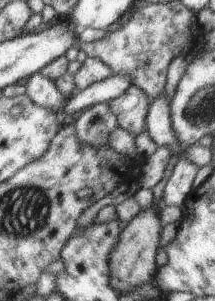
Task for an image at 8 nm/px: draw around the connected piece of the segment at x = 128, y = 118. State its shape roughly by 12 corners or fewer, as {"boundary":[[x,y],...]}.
{"boundary":[[136,85],[109,101],[119,126],[146,130],[148,96]]}

